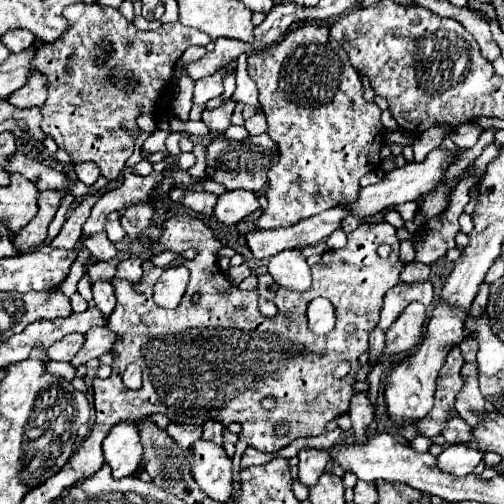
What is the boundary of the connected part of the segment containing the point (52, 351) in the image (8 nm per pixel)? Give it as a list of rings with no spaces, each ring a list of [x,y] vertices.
[[[67,334],[65,338],[57,340],[53,346],[47,348],[47,358],[49,360],[69,362],[69,358],[73,358],[77,354],[81,344],[83,344],[83,336],[81,334]]]

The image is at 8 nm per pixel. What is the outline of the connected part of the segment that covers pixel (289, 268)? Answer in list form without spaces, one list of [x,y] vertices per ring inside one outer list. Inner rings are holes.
[[[283,250],[269,262],[273,280],[289,290],[307,292],[311,286],[311,268],[299,250]]]

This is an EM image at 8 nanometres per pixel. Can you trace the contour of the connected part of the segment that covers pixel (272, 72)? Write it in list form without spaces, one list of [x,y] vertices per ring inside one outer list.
[[[301,24],[289,30],[281,42],[253,52],[247,58],[247,72],[259,88],[259,102],[267,116],[267,134],[279,144],[279,162],[269,170],[269,188],[265,192],[269,206],[257,220],[257,228],[291,226],[303,218],[319,214],[333,206],[347,206],[359,196],[359,180],[381,166],[381,148],[385,128],[377,104],[363,98],[361,76],[351,66],[345,50],[329,38],[329,24]]]

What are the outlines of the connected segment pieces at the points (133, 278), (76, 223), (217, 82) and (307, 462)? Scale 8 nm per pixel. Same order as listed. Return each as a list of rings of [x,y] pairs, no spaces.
[[[129,254],[129,258],[125,258],[116,269],[115,277],[129,282],[137,282],[143,274],[143,268],[141,268],[141,258],[137,254]]]
[[[89,196],[87,200],[83,200],[75,210],[73,214],[65,220],[61,232],[57,234],[57,238],[51,242],[51,246],[57,246],[57,248],[75,248],[79,236],[81,236],[81,226],[83,222],[89,218],[89,212],[91,212],[91,206],[95,204],[99,196]]]
[[[223,72],[207,76],[207,78],[199,78],[195,82],[195,90],[193,90],[193,104],[197,106],[205,106],[209,100],[219,98],[223,94],[223,84],[221,84]]]
[[[303,448],[299,452],[299,480],[309,488],[317,484],[317,478],[325,472],[325,466],[329,462],[329,454],[325,450],[317,448]]]

